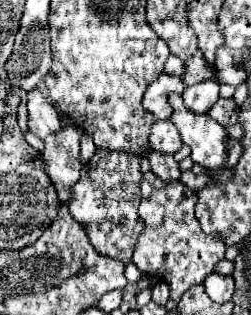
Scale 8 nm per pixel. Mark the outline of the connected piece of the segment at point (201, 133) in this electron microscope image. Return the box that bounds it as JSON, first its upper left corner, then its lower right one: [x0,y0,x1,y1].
[169,93,229,171]

